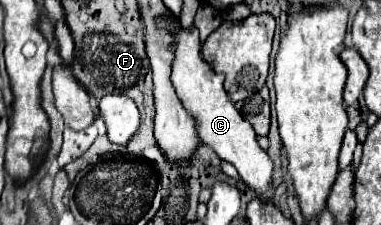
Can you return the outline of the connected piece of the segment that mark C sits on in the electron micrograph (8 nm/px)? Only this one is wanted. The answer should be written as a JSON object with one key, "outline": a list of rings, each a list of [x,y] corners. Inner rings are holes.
{"outline":[[[172,17],[172,25],[176,25],[176,59],[172,65],[172,83],[180,99],[184,101],[184,107],[196,117],[198,121],[198,133],[202,143],[212,147],[220,159],[232,163],[240,179],[250,187],[256,197],[262,203],[270,203],[274,193],[272,193],[272,159],[268,153],[258,145],[256,133],[252,125],[236,111],[234,103],[226,95],[222,83],[224,77],[220,77],[216,71],[210,69],[210,65],[200,57],[200,37],[198,29],[192,27],[190,31],[184,31],[178,23],[178,19]]]}

